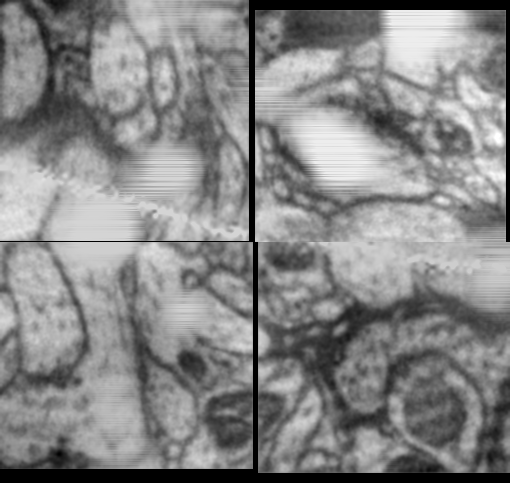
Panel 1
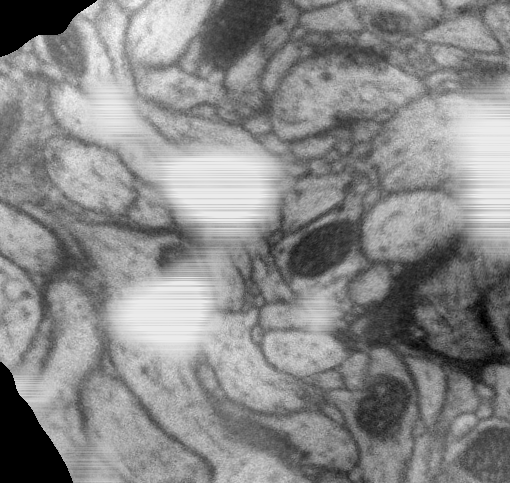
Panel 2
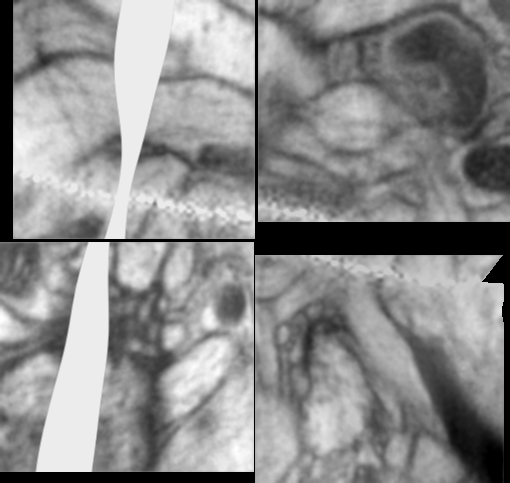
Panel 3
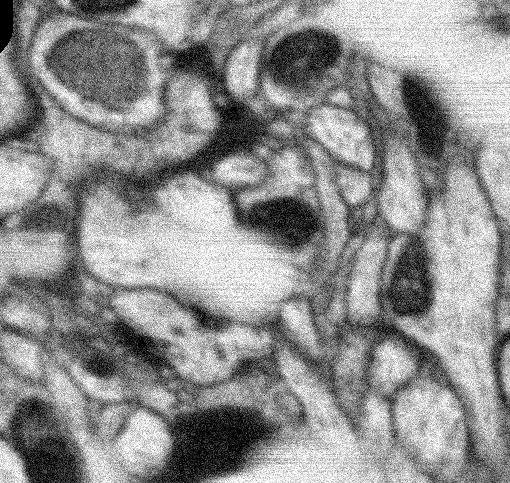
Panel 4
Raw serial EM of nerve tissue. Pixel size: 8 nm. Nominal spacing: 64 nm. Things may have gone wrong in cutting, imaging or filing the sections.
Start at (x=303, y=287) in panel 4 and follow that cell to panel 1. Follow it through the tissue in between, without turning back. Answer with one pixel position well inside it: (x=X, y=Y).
(x=261, y=210)

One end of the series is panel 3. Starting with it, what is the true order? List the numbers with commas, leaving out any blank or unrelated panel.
3, 1, 2, 4

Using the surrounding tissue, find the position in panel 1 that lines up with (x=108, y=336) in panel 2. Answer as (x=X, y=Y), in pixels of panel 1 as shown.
(x=44, y=221)

